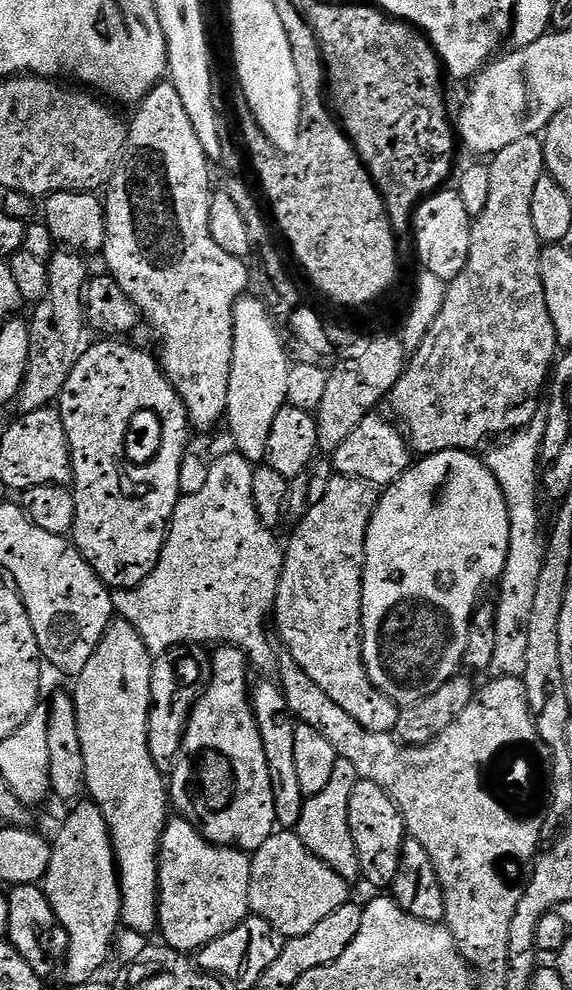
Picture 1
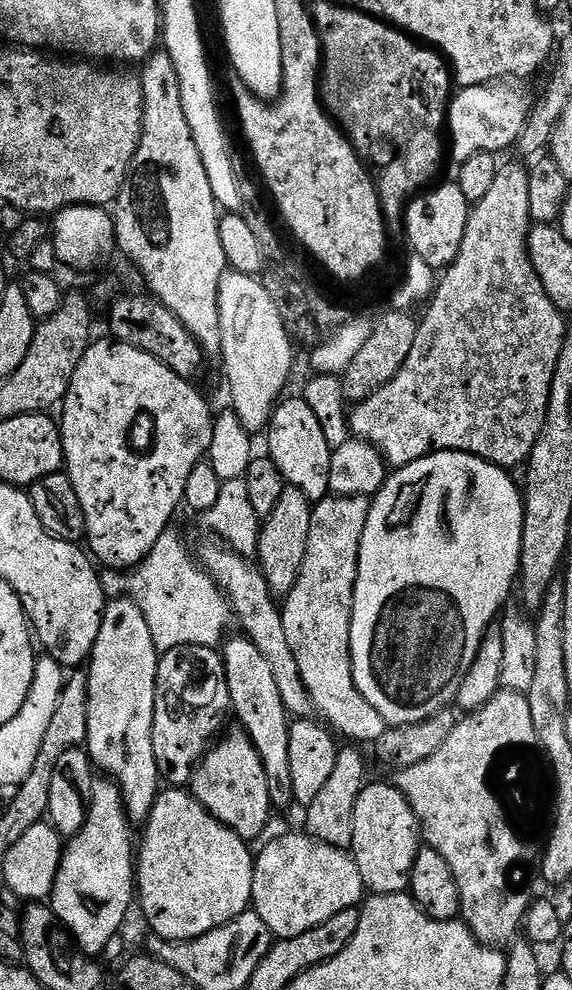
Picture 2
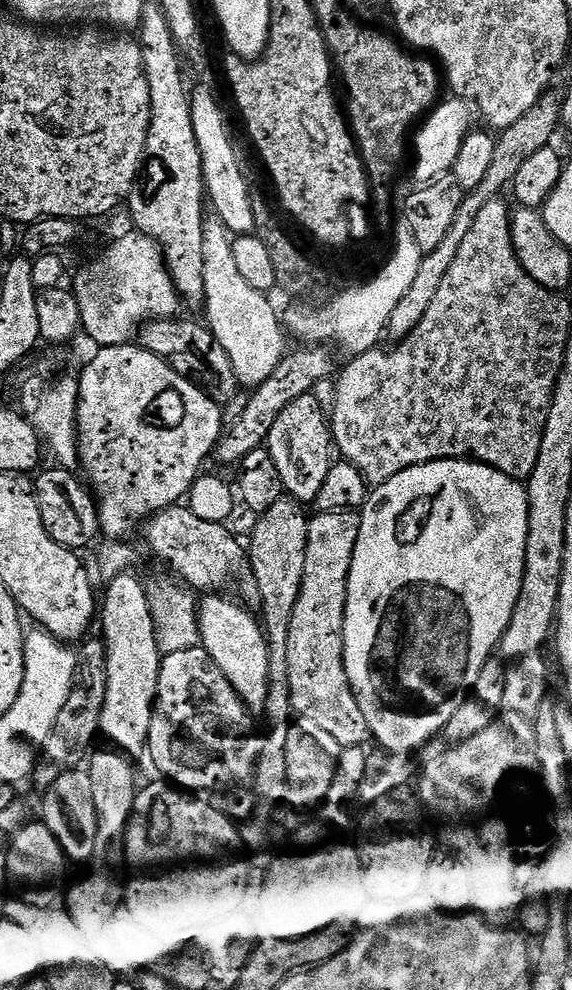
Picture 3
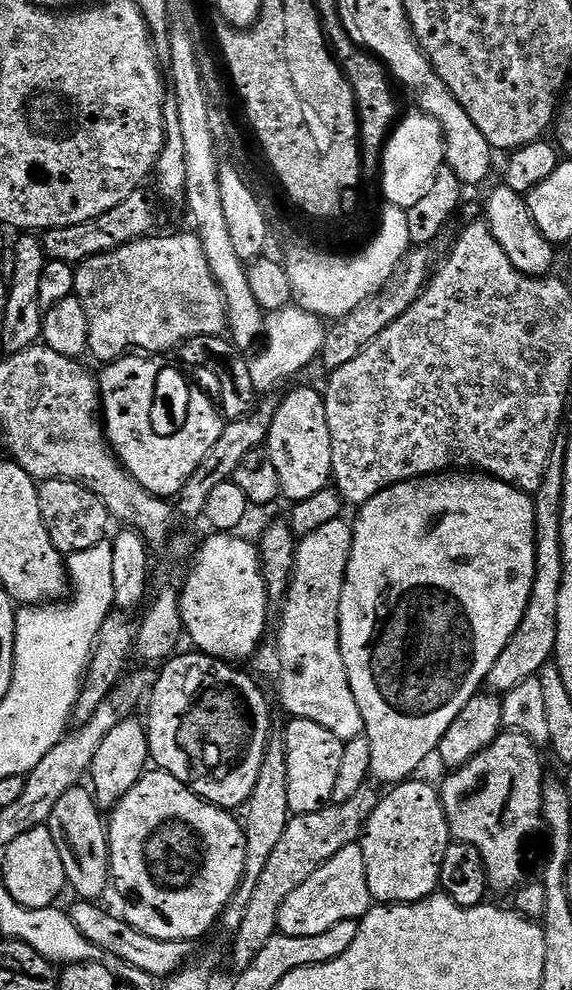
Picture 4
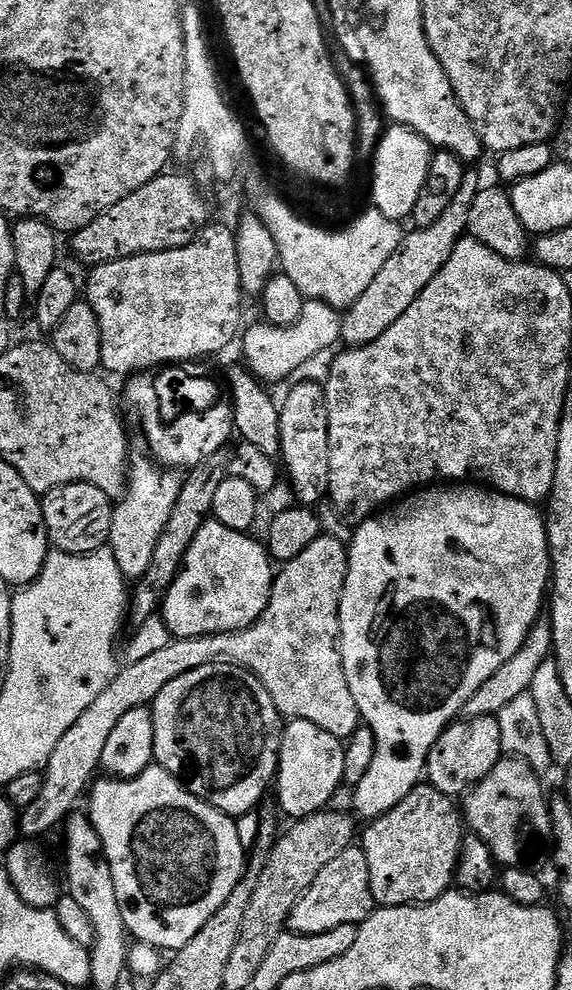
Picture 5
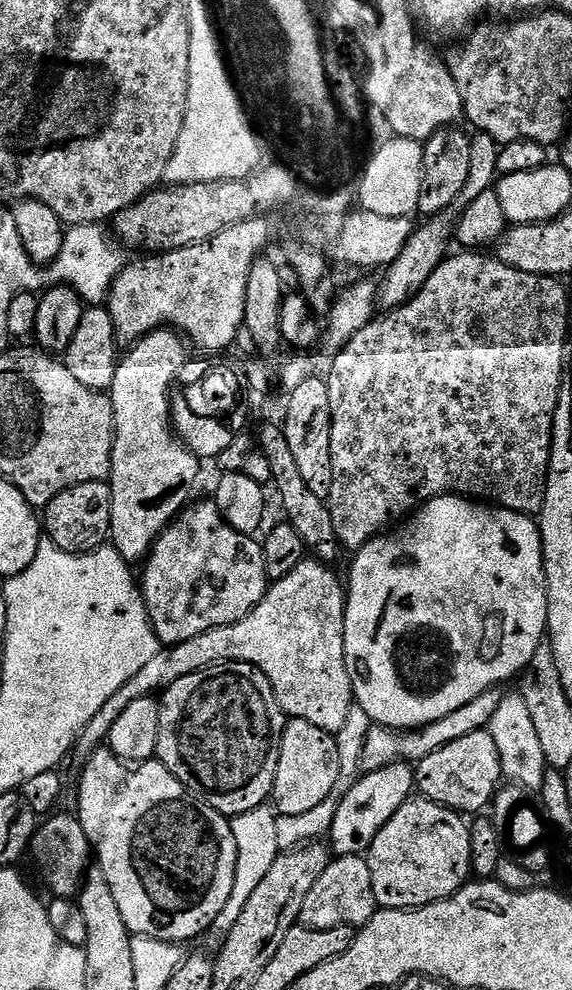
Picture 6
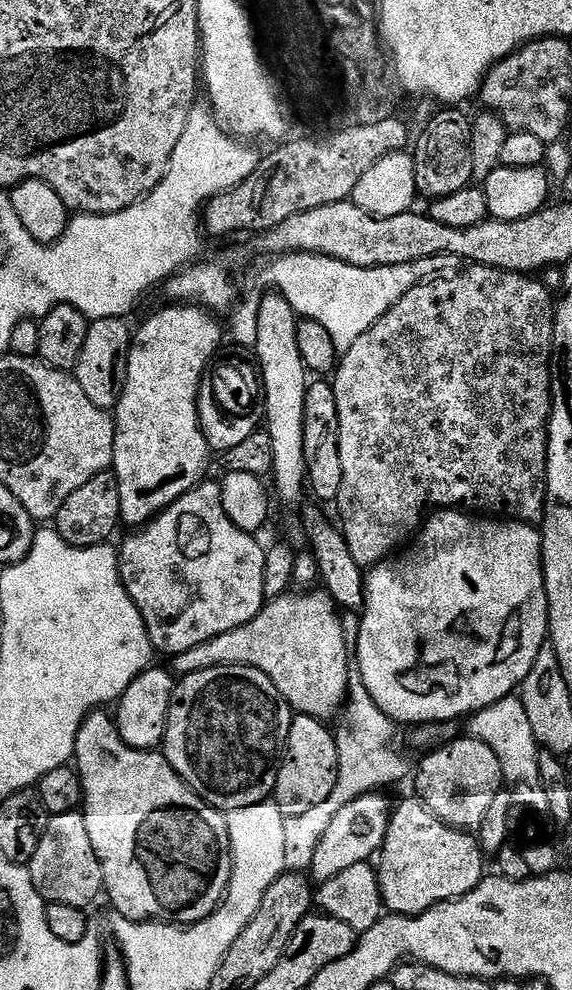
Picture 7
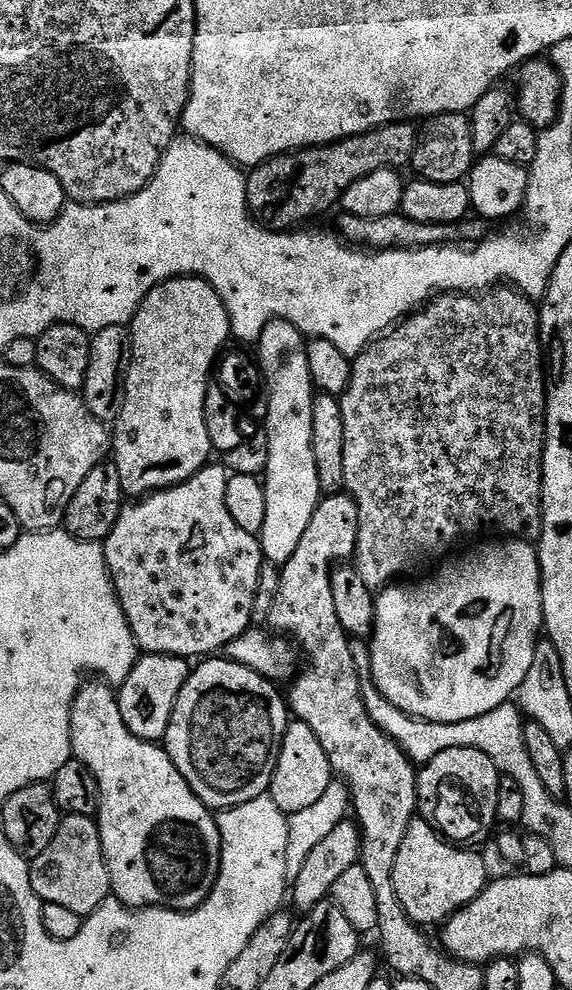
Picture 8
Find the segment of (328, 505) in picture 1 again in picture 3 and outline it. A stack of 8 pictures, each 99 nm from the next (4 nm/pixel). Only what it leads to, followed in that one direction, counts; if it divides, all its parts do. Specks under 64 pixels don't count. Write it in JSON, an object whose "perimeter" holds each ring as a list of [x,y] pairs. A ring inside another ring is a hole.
{"perimeter":[[[355,511],[316,512],[308,522],[306,574],[302,594],[290,621],[288,677],[292,711],[297,717],[311,718],[340,743],[341,749],[369,743],[372,731],[354,698],[344,661],[344,619],[348,597],[348,575],[362,521]]]}

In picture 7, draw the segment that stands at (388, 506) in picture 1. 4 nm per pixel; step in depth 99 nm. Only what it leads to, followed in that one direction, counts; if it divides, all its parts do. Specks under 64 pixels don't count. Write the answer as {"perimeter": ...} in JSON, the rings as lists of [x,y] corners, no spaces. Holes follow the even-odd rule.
{"perimeter":[[[436,510],[425,519],[411,546],[367,569],[364,607],[360,616],[360,633],[354,649],[354,663],[362,670],[362,682],[366,682],[370,698],[374,698],[378,707],[395,720],[397,725],[423,726],[433,722],[456,722],[459,721],[459,716],[471,717],[486,706],[513,695],[523,684],[526,674],[530,674],[534,658],[538,658],[548,639],[548,592],[544,589],[541,533],[533,525],[522,524],[518,520],[477,518],[464,510]],[[379,791],[368,792],[365,796],[354,798],[354,802],[346,802],[346,806],[334,814],[326,834],[322,834],[322,842],[318,842],[318,851],[314,853],[310,869],[311,879],[317,885],[325,884],[334,878],[334,874],[350,870],[350,866],[369,863],[384,844],[389,815],[390,804],[388,806],[387,798]]]}

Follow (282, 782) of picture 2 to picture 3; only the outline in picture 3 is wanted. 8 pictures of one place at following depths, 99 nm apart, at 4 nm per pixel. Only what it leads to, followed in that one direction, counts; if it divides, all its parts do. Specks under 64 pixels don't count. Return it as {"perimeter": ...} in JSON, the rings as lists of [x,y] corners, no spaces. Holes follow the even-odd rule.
{"perimeter":[[[208,594],[199,601],[200,644],[208,651],[210,658],[214,658],[218,670],[226,674],[230,686],[234,686],[238,698],[249,712],[260,714],[266,706],[270,678],[268,639],[264,637],[259,619],[243,603],[232,600],[227,600],[224,594]]]}

